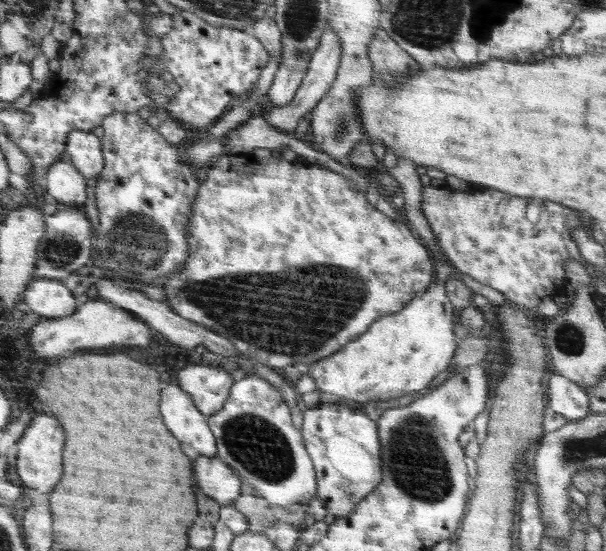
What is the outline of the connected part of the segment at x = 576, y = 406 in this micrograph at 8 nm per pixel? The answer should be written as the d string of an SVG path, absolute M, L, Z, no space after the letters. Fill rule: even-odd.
M554 373L549 376L549 408L567 421L578 421L589 414L590 397L568 378Z

